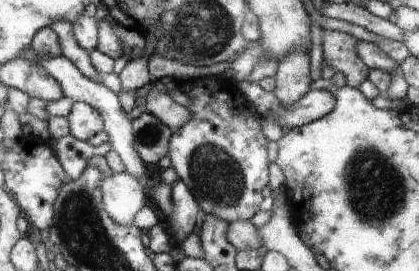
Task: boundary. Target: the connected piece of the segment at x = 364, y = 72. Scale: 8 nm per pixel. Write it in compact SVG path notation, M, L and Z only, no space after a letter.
M322 29L323 62L326 62L335 72L344 74L346 85L355 89L366 80L366 76L369 76L369 68L360 60L356 52L357 45L358 39L346 32Z

